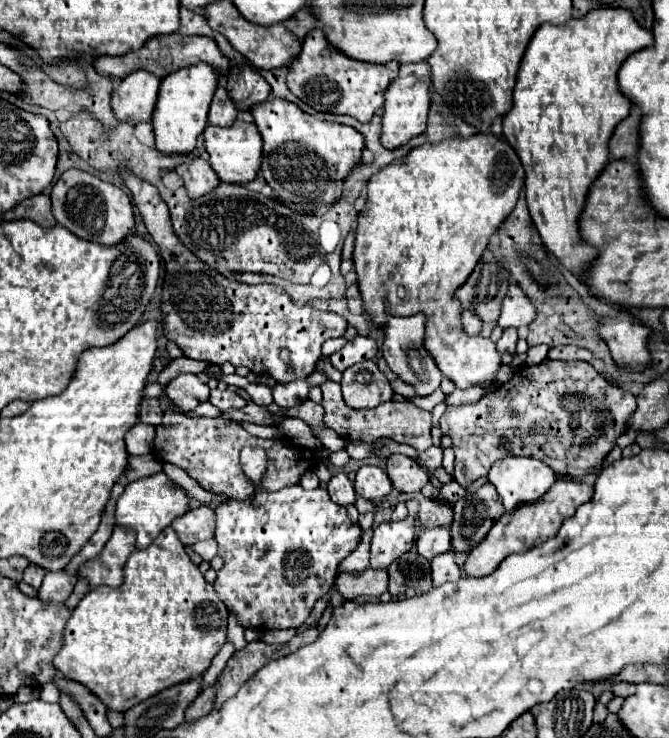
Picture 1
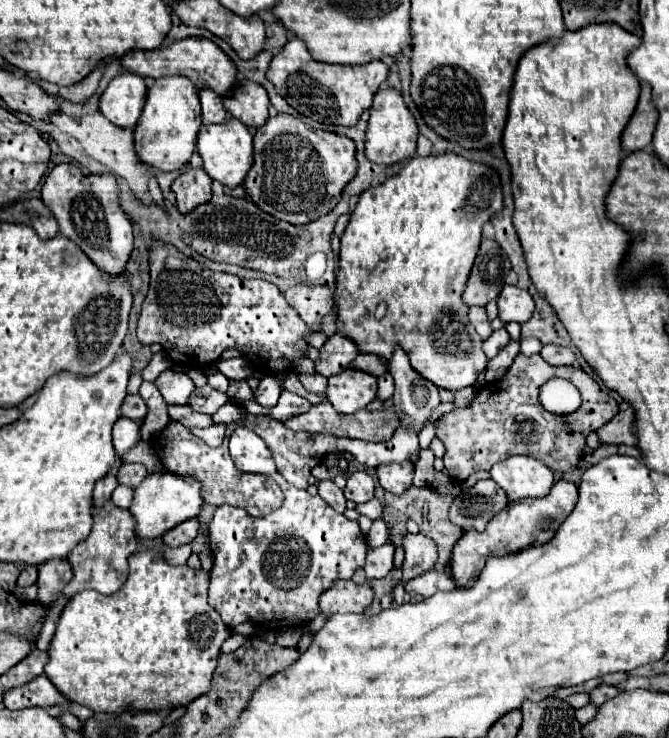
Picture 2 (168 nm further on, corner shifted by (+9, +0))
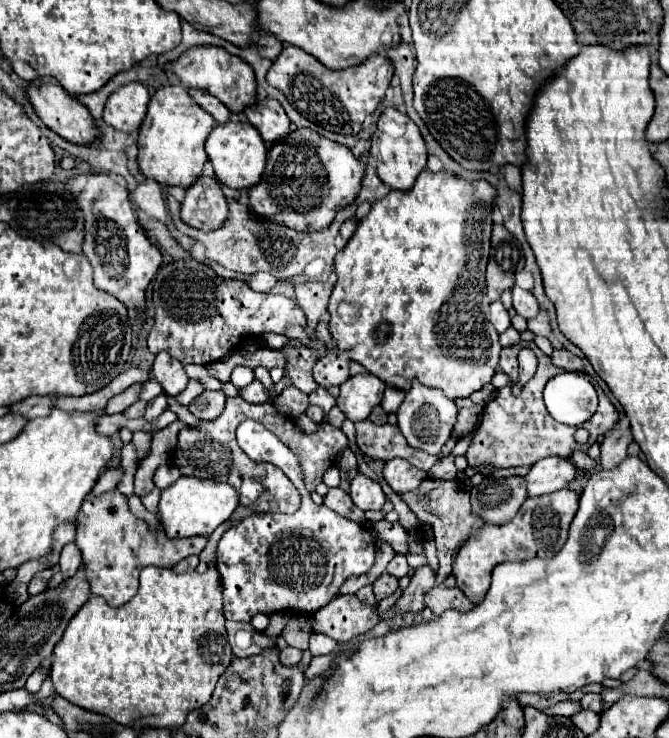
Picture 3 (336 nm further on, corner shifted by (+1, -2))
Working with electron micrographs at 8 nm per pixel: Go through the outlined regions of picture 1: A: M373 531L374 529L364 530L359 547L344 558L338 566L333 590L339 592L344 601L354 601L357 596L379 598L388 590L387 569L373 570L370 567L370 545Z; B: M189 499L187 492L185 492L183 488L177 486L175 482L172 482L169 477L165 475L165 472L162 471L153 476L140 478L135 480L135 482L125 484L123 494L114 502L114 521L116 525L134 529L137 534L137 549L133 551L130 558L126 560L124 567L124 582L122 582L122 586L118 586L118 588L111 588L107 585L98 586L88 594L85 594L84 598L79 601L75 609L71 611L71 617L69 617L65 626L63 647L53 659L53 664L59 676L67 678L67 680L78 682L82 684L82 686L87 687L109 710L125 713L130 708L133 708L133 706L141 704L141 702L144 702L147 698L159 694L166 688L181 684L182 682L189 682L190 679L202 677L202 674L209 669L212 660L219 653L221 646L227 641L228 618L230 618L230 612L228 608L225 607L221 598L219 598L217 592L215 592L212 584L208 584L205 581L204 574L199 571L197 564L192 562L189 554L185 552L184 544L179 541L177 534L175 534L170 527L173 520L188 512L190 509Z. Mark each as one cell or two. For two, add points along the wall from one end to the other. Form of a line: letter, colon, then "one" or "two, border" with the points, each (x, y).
A: two, border (369, 567), (360, 572), (340, 571), (338, 573)
B: two, border (169, 527), (165, 527), (146, 547), (137, 549)

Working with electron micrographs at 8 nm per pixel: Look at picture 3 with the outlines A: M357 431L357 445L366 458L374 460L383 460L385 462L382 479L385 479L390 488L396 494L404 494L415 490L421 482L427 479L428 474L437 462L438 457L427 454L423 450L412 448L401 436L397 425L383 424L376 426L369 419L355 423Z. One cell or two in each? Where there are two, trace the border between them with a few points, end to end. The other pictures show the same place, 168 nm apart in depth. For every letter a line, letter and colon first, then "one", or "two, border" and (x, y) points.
A: two, border (385, 463), (393, 457), (402, 457), (426, 473)

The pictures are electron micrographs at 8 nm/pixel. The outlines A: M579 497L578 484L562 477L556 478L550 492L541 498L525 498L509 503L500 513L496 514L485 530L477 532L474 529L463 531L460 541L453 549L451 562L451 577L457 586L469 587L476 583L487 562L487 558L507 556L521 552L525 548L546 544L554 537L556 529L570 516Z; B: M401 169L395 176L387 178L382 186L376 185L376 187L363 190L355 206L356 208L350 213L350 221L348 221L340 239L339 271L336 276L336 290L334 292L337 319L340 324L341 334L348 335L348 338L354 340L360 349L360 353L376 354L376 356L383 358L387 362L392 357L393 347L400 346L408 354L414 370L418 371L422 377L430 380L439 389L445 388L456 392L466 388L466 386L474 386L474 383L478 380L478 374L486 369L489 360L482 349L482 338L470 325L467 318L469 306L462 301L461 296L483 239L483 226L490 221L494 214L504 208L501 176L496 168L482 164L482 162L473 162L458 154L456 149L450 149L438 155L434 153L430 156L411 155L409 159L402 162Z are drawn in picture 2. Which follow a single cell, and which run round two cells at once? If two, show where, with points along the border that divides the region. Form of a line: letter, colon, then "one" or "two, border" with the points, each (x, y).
A: one
B: one

